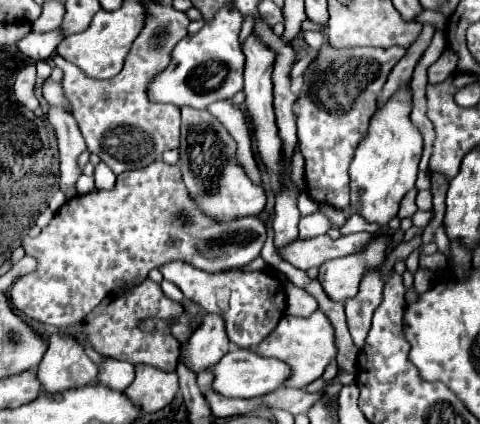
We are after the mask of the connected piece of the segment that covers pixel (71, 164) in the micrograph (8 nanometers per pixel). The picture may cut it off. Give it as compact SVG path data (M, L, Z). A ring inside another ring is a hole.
M51 106L47 118L49 118L49 124L53 126L53 130L57 134L57 144L59 144L59 158L61 158L59 190L69 200L71 198L69 194L75 188L77 178L81 176L81 168L77 164L77 158L87 146L85 146L85 140L81 136L81 130L79 130L75 118L69 112L65 112L63 108Z

